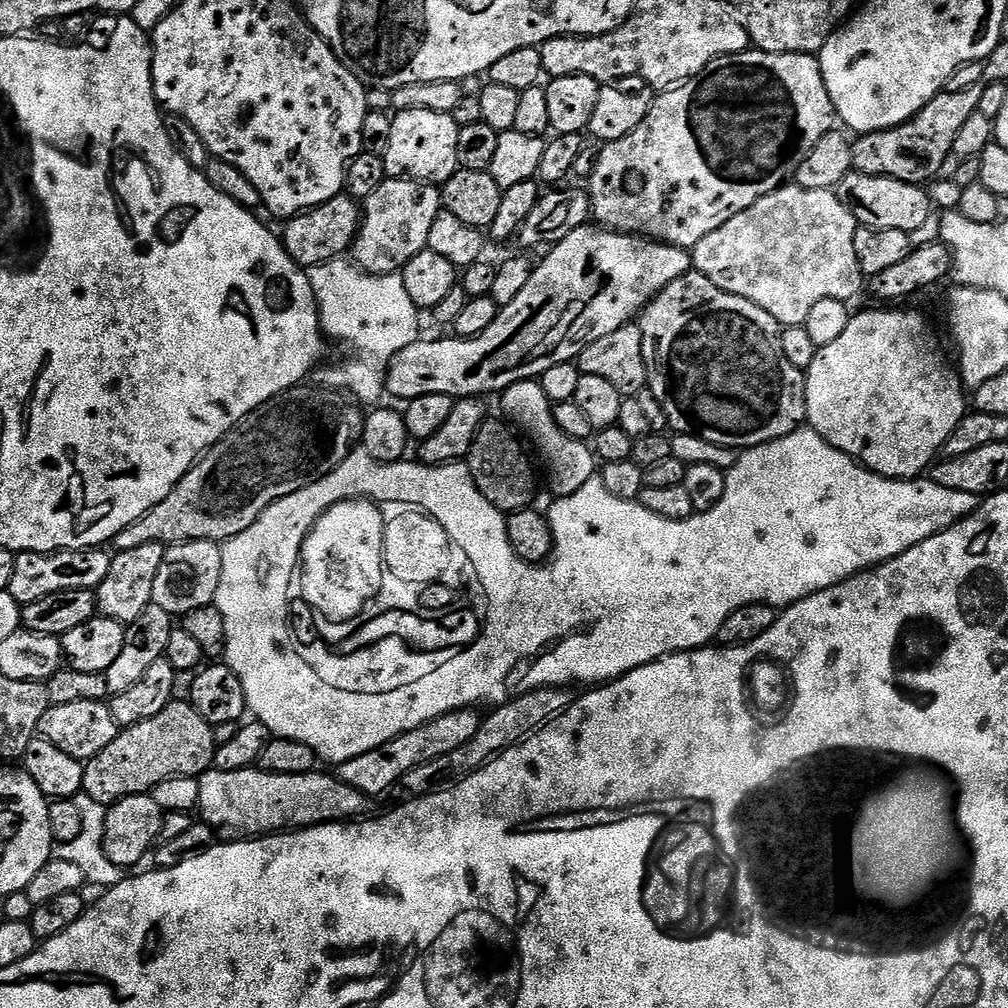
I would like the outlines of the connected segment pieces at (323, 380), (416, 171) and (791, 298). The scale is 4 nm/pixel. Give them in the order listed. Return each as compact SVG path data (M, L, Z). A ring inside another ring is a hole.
M344 258L315 264L307 269L307 273L325 337L329 341L341 340L352 348L365 348L368 351L368 356L361 360L348 360L345 364L332 364L329 368L321 367L315 373L315 383L344 394L353 392L357 396L353 397L360 402L376 400L380 395L383 397L386 392L386 362L422 336L422 312L414 302L410 302L403 275L376 276L373 272L364 272Z
M406 110L392 116L390 146L384 151L386 177L393 180L421 180L423 184L444 185L460 168L458 162L458 130L450 112L438 114L438 110Z
M781 186L754 202L742 214L730 218L714 234L706 234L702 242L691 249L690 255L695 271L702 273L723 292L746 298L754 306L762 306L782 326L803 324L810 309L822 302L822 298L834 298L852 302L866 288L866 278L854 255L854 234L857 230L854 214L846 210L835 191L806 190L795 186Z

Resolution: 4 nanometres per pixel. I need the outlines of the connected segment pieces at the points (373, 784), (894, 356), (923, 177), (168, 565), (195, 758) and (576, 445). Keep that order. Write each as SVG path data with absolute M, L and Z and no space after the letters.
M460 708L450 714L442 714L422 726L418 730L410 730L374 750L366 750L366 754L358 754L358 758L339 761L338 775L346 786L354 786L354 790L362 790L362 794L380 798L383 792L399 785L414 766L422 766L422 762L434 762L434 758L442 758L442 754L450 754L450 750L458 750L458 746L466 746L474 734L478 734L481 713L472 708Z
M872 307L876 308L857 316L855 313L842 335L819 349L814 362L810 362L804 378L806 420L827 444L842 450L870 471L891 480L914 480L931 469L950 434L962 422L966 414L966 389L957 369L948 365L922 313L887 312L884 309L887 307Z
M980 84L966 90L940 92L918 114L905 124L887 128L881 132L865 132L855 137L852 146L853 169L871 176L889 176L902 182L921 186L937 179L942 162L952 155L954 138L970 114L979 112L982 102Z
M187 540L185 544L173 544L162 558L158 578L154 582L152 603L162 606L174 618L183 618L198 606L213 603L222 582L222 547L215 540Z
M173 700L166 710L154 714L154 718L121 730L102 754L84 764L83 795L111 806L127 796L151 793L152 788L158 786L158 782L166 782L166 778L199 778L213 767L217 747L213 725L208 724L189 701Z
M539 379L523 380L512 384L504 389L499 400L500 408L505 412L503 415L525 437L528 435L532 439L531 447L533 449L536 447L540 451L540 456L544 459L544 468L548 471L548 488L553 492L551 494L553 497L559 498L574 494L578 490L582 490L582 486L586 486L586 482L590 482L592 476L597 475L596 453L585 441L570 438L570 434L562 434L562 426L558 426L556 421L554 405L546 398Z

